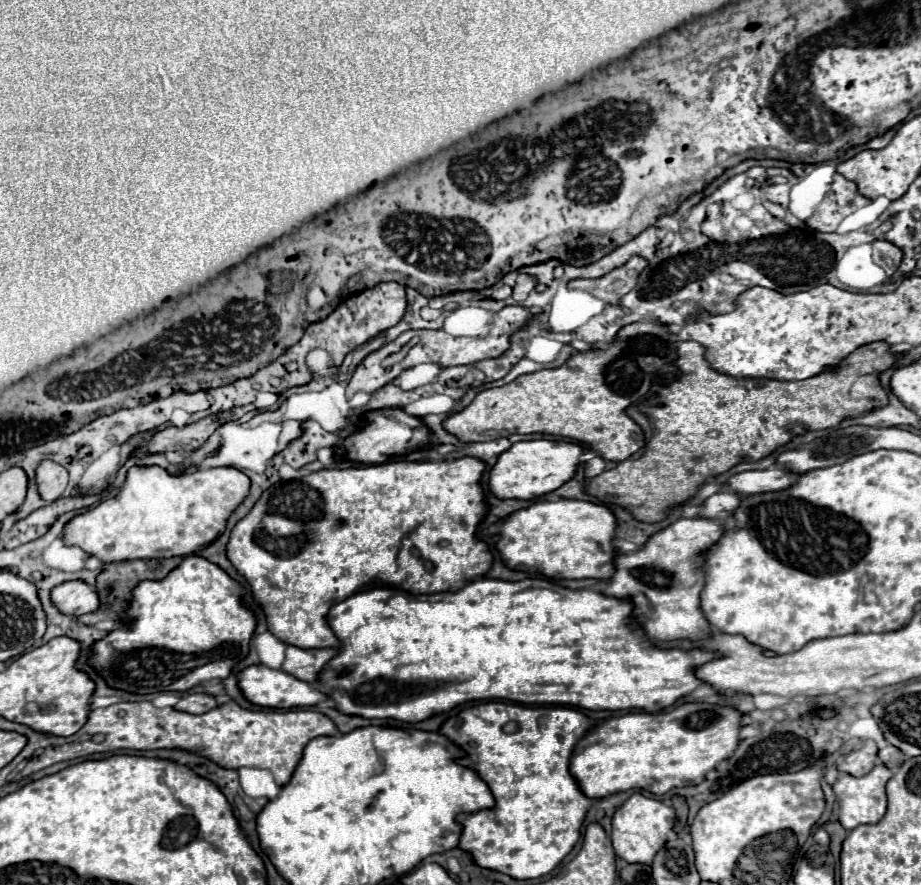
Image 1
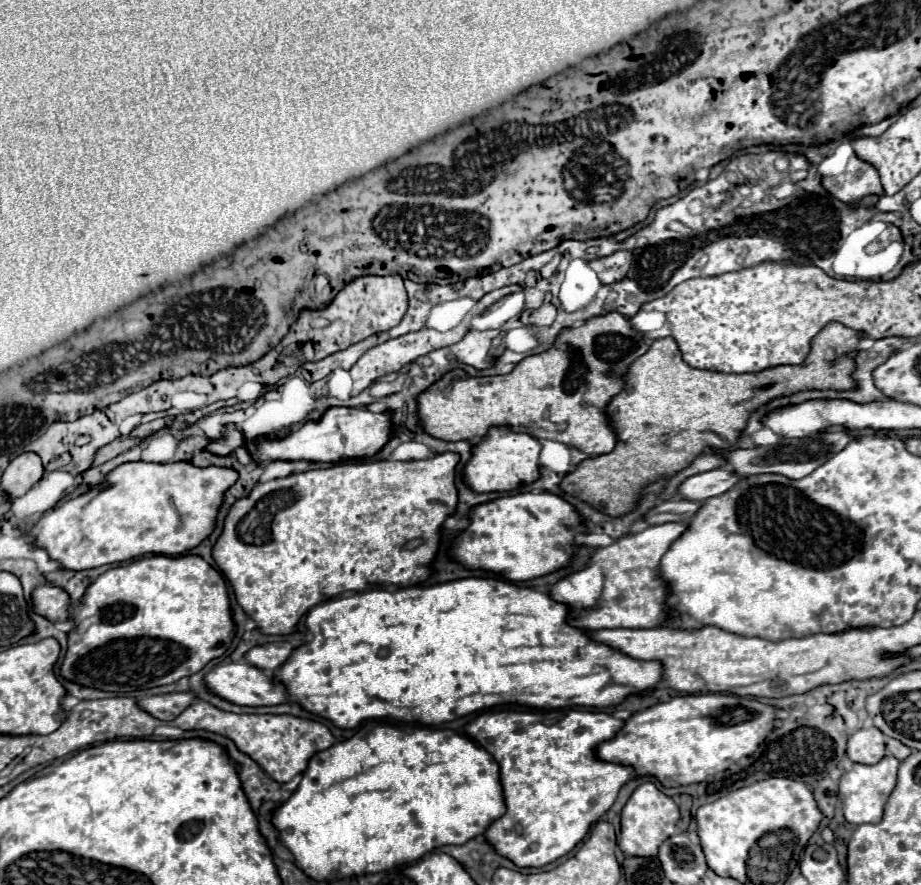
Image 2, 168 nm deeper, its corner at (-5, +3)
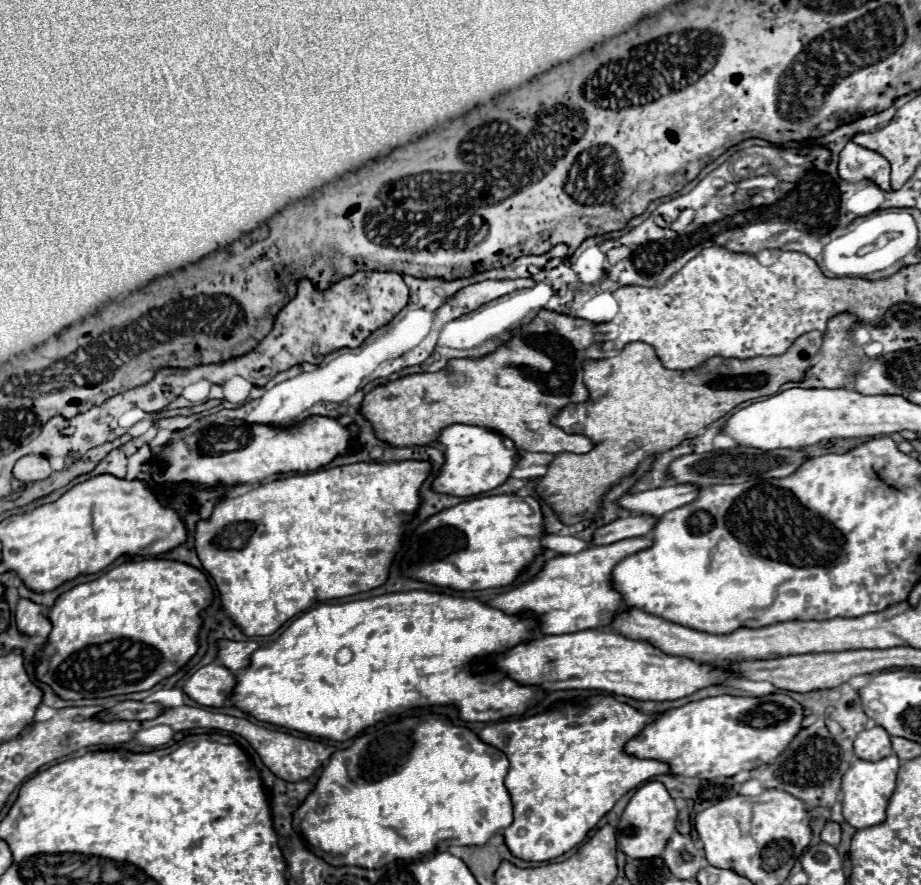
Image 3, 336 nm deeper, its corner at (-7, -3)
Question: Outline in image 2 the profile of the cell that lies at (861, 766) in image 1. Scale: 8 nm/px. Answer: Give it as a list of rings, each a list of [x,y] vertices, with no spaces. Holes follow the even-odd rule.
[[[879,728],[857,730],[847,744],[847,754],[853,762],[875,764],[885,756],[885,734]]]

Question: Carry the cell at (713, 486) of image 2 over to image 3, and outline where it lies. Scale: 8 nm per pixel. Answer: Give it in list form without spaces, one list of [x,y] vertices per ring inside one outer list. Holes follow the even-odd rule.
[[[667,484],[655,490],[647,490],[641,494],[627,494],[619,500],[619,504],[627,512],[647,514],[661,518],[663,514],[691,504],[699,496],[699,488],[695,484]]]

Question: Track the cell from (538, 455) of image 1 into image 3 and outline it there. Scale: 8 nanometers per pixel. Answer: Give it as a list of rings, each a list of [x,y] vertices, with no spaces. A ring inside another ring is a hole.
[[[453,424],[441,432],[439,444],[445,446],[445,464],[441,468],[441,474],[433,482],[433,490],[459,498],[485,494],[505,484],[519,460],[519,448],[511,438],[481,426]]]

